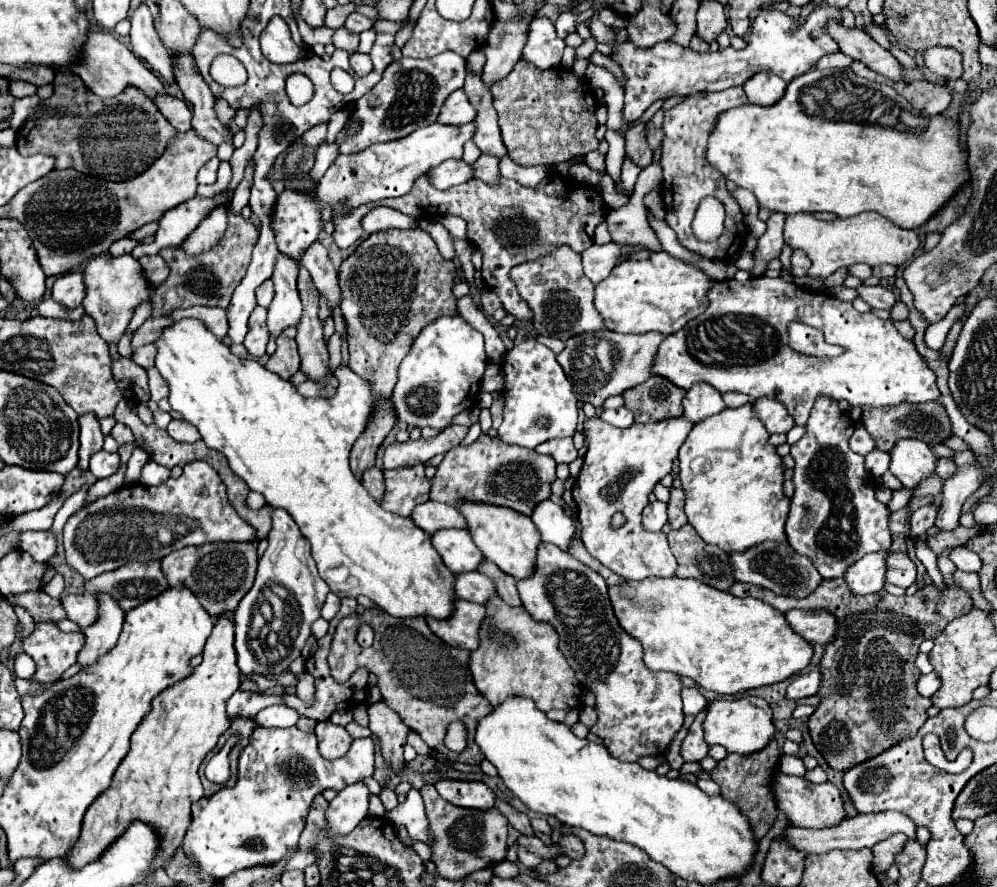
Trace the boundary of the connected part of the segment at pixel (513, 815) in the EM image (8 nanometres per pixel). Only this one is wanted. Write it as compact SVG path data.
M496 798L496 808L498 808L502 814L506 814L508 822L510 822L520 834L524 834L524 836L534 836L534 830L532 830L532 826L530 826L530 820L528 820L528 816L526 816L524 812L514 810L508 802L504 802L504 800L500 800L500 798Z

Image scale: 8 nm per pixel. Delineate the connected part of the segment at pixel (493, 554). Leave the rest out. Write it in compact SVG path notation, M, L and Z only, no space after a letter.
M458 502L456 508L464 514L474 544L490 562L494 562L500 570L514 576L516 580L530 578L534 574L540 532L530 518L524 514L514 514L512 510L504 510L502 506L482 506L474 502Z

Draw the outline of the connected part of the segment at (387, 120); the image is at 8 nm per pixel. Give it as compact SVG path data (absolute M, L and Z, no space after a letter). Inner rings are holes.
M444 52L434 58L416 60L402 58L392 62L378 86L354 102L354 114L362 120L362 130L354 136L346 136L346 130L340 130L338 144L342 154L358 154L376 142L392 142L412 134L414 130L434 124L446 98L464 86L466 78L466 60L454 52Z

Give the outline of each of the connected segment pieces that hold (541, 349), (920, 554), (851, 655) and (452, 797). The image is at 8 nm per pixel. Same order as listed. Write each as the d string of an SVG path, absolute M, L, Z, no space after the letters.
M534 338L518 342L506 354L502 362L502 372L504 372L504 400L506 400L504 422L498 428L498 438L502 438L502 442L518 444L524 448L536 448L538 444L552 440L552 438L574 436L576 420L578 420L578 400L572 392L572 384L568 382L562 366L556 362L556 354L550 348L536 342Z
M910 534L910 540L914 542L916 558L926 566L926 572L928 572L928 576L932 578L932 582L934 582L936 586L944 586L944 578L942 578L942 574L940 574L940 570L938 570L938 566L936 566L936 560L938 560L936 552L930 550L930 546L926 544L926 540L922 542L922 540L918 540L914 534Z
M844 578L824 580L816 588L816 592L812 592L810 596L806 596L802 600L778 596L770 590L762 590L758 586L750 586L744 582L734 582L728 592L734 596L760 598L762 602L766 602L774 608L780 608L780 610L782 608L786 608L786 610L788 608L804 608L804 610L824 608L824 610L834 612L834 616L838 620L838 636L832 644L826 646L826 654L820 664L820 670L822 670L820 688L818 688L820 704L818 704L816 712L810 716L808 728L810 728L814 746L826 758L828 766L832 770L840 770L840 772L846 772L854 766L882 754L884 750L892 748L894 744L898 744L906 738L912 738L920 730L920 726L928 720L926 710L932 706L932 700L920 696L916 690L916 682L922 676L922 672L914 666L918 648L924 640L936 638L946 628L948 622L952 622L954 618L972 610L972 598L966 590L960 590L958 586L944 586L942 590L938 590L934 584L920 588L914 596L900 596L900 598L892 596L886 590L882 590L878 594L866 594L866 596L852 594Z
M442 780L436 782L438 794L460 808L472 808L472 810L490 810L494 808L496 794L484 784L484 782L454 782L454 780Z

